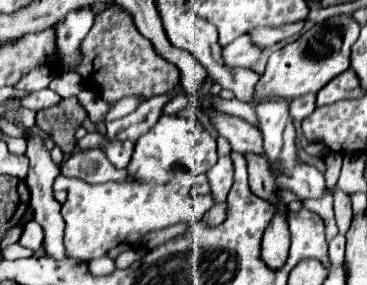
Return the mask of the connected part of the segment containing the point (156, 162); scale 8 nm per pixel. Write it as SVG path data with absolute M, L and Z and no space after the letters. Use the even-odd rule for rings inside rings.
M162 114L158 122L134 144L128 174L140 178L140 184L108 182L92 186L82 180L59 175L53 184L54 191L64 189L68 192L80 192L80 196L68 196L62 210L66 222L66 256L82 262L100 256L114 258L134 244L140 244L140 238L152 230L162 230L180 222L192 224L200 220L214 206L214 198L210 194L198 196L196 206L192 206L188 190L194 178L208 172L216 164L216 160L216 142L196 118ZM194 208L198 218L194 216Z

